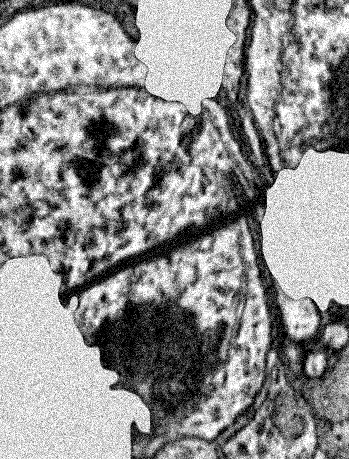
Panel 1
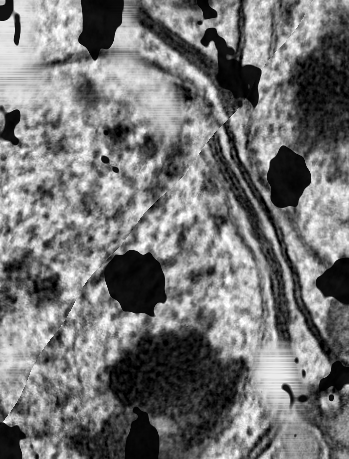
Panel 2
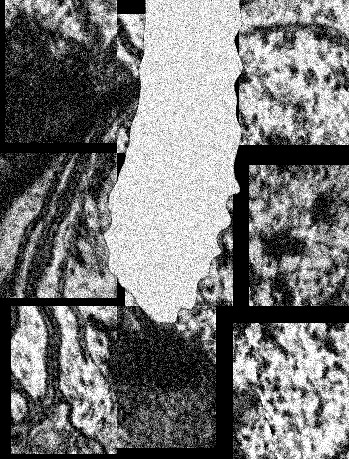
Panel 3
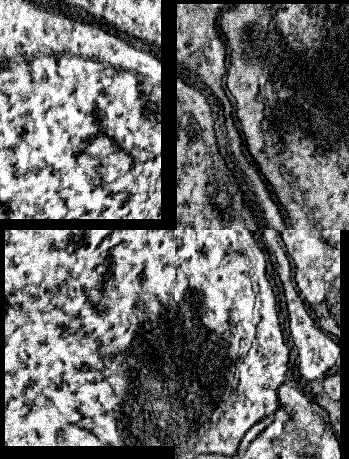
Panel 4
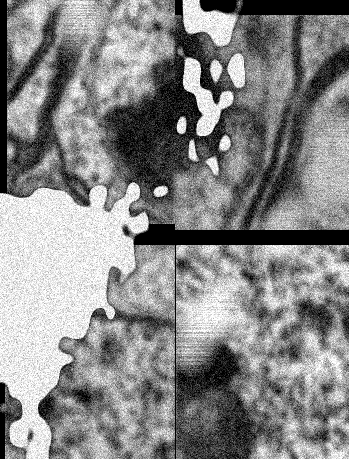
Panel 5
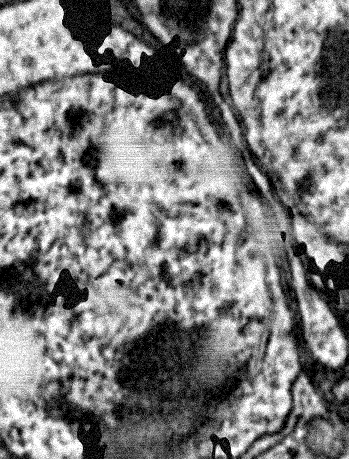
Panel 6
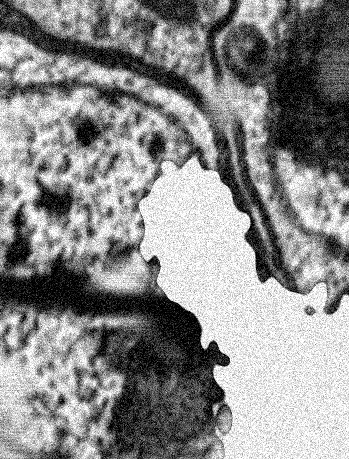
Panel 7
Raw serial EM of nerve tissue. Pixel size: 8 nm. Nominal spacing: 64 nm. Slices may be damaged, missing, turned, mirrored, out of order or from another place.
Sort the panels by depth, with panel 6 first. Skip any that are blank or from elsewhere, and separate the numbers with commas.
6, 1, 2, 5, 4, 3, 7

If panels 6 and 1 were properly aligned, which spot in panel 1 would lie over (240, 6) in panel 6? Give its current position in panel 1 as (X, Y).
(256, 12)

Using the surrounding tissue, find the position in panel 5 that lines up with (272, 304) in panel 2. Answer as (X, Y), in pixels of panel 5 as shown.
(84, 53)

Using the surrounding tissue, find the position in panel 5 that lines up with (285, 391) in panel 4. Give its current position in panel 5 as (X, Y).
(53, 157)

